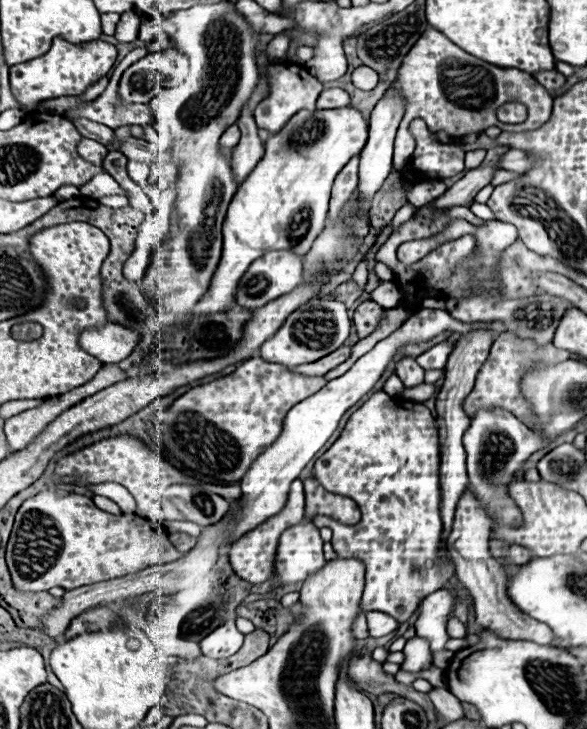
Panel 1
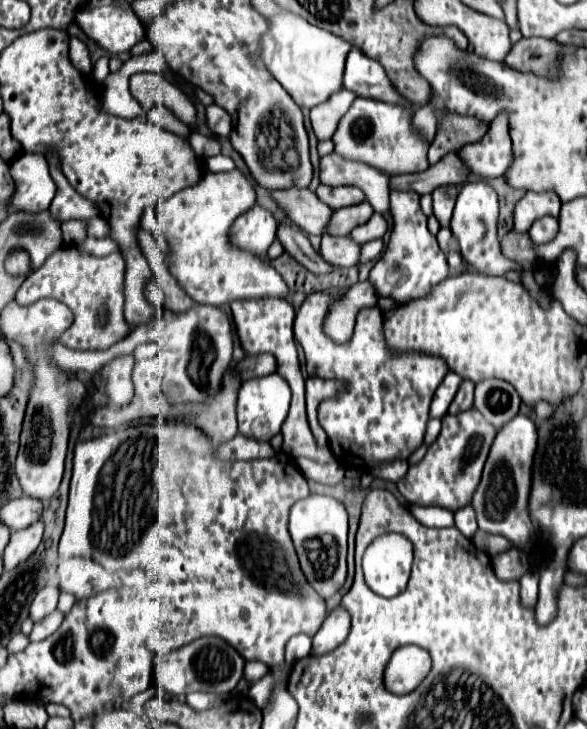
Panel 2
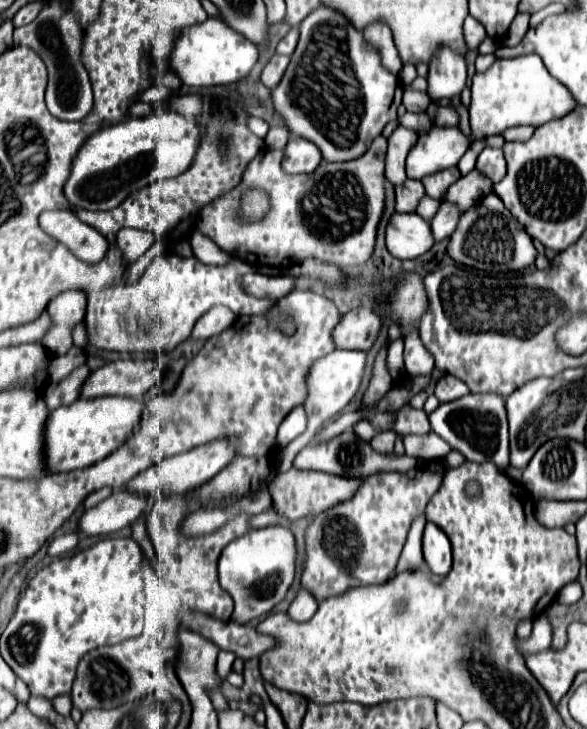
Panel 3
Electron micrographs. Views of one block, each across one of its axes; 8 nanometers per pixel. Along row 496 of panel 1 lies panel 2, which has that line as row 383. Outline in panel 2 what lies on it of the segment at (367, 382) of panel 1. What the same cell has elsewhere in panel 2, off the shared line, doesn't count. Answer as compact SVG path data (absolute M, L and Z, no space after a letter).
M276 372L262 376L262 378L252 378L252 380L242 382L238 390L238 402L236 402L238 432L248 438L268 442L272 436L280 432L280 426L288 414L288 406L290 406L290 386Z

